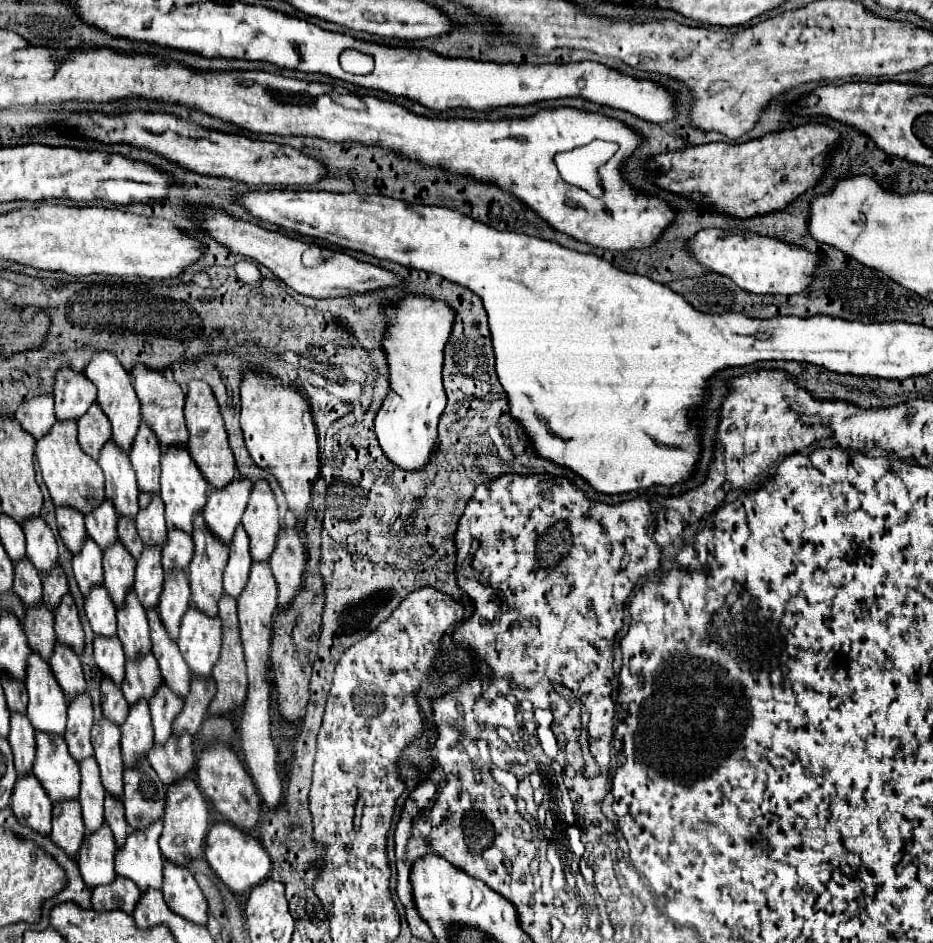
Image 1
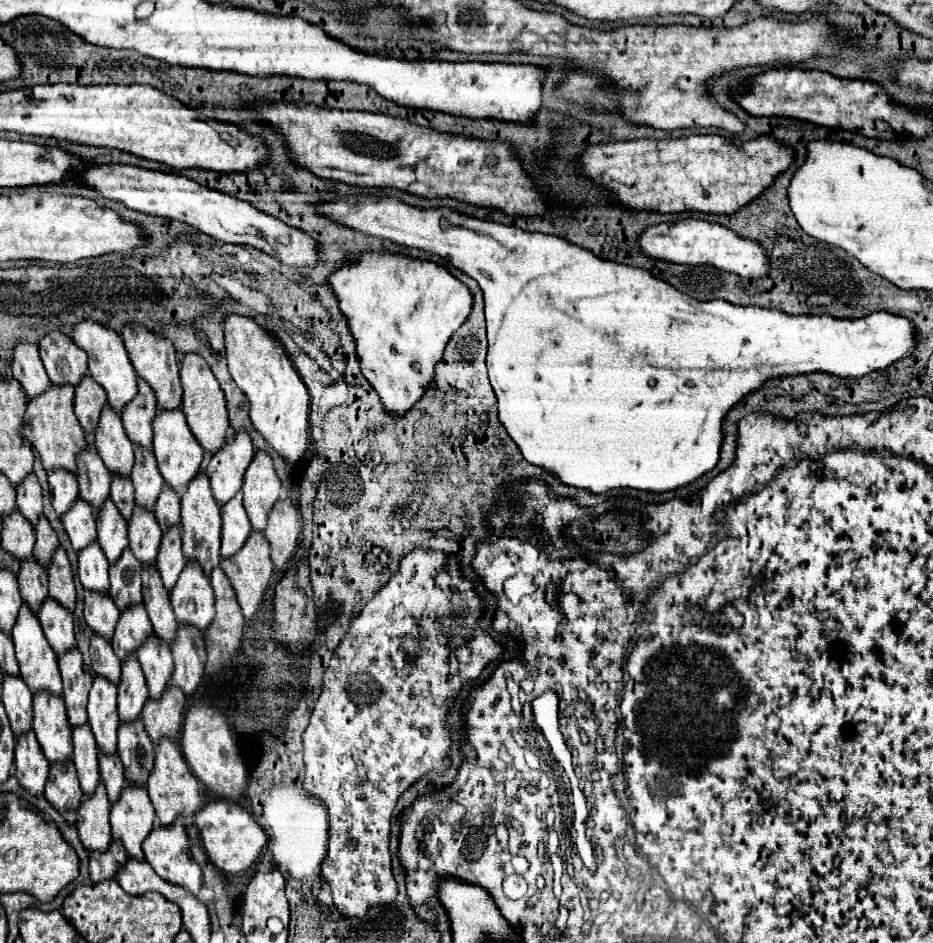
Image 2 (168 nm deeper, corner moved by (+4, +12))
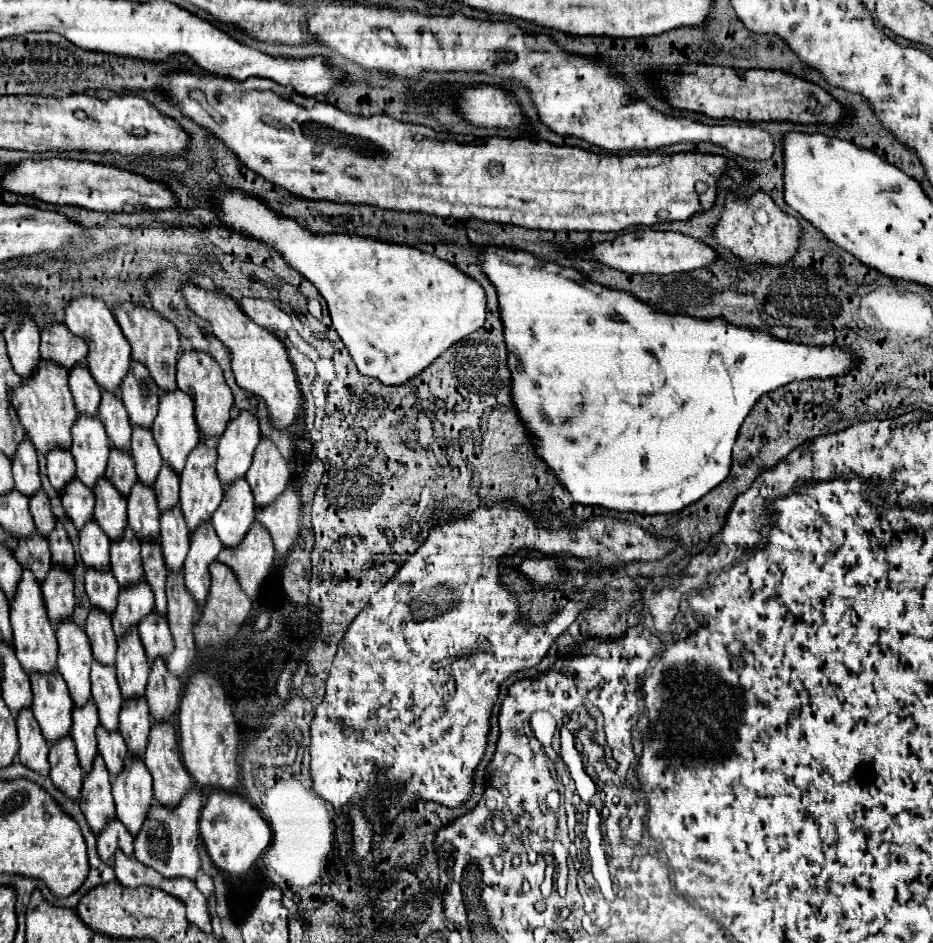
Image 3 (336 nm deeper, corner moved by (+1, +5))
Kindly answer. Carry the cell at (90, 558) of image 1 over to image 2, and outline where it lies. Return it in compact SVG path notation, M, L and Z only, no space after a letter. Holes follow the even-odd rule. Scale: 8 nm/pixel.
M81 498L75 500L75 504L61 516L63 528L71 538L73 548L79 552L81 548L89 546L89 542L97 540L95 532L95 514L93 506Z

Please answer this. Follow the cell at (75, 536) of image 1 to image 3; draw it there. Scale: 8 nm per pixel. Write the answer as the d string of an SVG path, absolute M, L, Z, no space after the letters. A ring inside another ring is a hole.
M54 449L46 455L46 471L52 487L62 495L64 489L68 487L70 481L76 479L76 469L74 469L74 459L70 451Z

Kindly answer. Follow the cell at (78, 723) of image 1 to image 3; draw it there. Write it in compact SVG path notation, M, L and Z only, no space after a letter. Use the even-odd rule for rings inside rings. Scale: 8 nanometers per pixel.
M66 621L56 629L58 637L58 671L62 673L72 701L76 707L86 705L90 699L90 665L92 651L86 633Z

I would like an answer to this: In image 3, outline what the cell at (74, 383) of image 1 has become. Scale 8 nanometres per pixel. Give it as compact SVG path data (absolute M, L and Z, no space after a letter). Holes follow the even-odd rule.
M52 325L42 331L40 355L44 361L52 361L64 369L74 369L76 365L84 365L88 357L88 345L72 335L66 325Z

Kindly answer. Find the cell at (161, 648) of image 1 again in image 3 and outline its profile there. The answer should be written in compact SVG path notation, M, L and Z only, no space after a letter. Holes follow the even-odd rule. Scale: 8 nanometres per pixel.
M142 545L142 565L144 565L144 579L152 587L156 597L156 613L166 615L166 577L168 569L164 565L164 557L160 545Z

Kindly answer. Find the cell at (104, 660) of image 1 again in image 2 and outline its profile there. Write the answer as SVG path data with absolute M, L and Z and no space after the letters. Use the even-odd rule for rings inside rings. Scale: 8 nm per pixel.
M85 590L85 612L83 614L93 632L105 636L107 640L113 638L119 610L109 594L97 594L97 592Z

